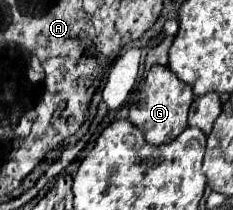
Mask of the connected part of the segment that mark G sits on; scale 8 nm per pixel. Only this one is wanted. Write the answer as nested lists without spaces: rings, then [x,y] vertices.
[[[155,64],[149,70],[149,76],[145,78],[139,102],[131,104],[131,108],[129,108],[129,120],[135,126],[139,126],[139,130],[143,130],[145,140],[149,144],[157,146],[157,144],[163,144],[163,142],[169,142],[169,140],[177,138],[185,130],[187,112],[189,112],[191,102],[193,102],[191,86],[179,82],[179,78],[167,66]]]

